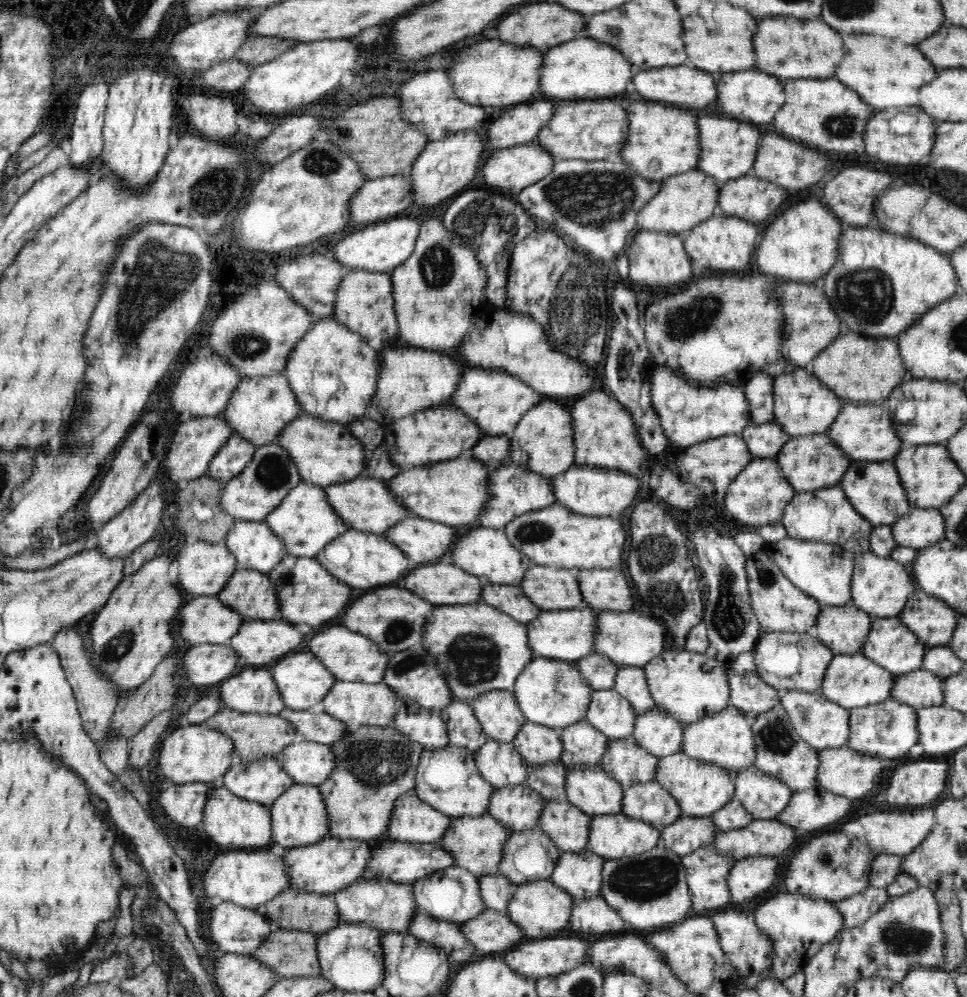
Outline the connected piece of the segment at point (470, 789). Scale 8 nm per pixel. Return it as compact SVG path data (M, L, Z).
M448 744L441 749L425 749L419 762L413 794L428 807L449 818L482 817L487 814L495 789L480 775L473 751Z

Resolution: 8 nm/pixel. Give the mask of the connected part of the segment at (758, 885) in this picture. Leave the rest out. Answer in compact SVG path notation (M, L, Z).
M746 857L736 861L727 876L732 902L746 902L766 892L778 878L780 862L777 857Z

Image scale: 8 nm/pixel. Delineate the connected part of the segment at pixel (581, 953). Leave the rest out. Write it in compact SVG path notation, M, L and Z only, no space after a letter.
M554 936L534 939L528 944L518 944L501 957L514 972L540 979L574 970L584 964L587 960L587 948L590 945L590 942L579 940L576 936Z

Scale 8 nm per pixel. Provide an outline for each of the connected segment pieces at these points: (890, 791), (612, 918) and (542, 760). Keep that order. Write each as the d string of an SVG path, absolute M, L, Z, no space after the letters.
M920 760L898 766L886 784L884 802L890 806L916 806L946 794L951 764L940 760Z
M601 896L579 900L574 903L572 916L569 918L568 930L586 932L586 934L604 934L628 930L616 910L608 907Z
M527 721L512 743L528 768L561 760L563 746L558 729Z

